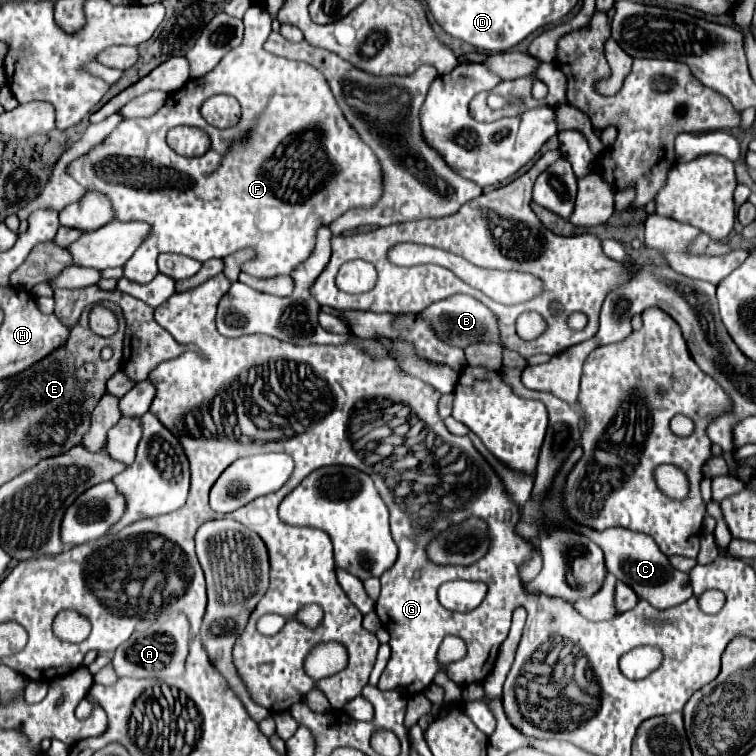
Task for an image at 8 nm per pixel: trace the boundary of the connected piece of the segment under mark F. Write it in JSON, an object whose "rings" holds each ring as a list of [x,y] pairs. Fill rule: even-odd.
{"rings":[[[252,5],[246,15],[244,15],[244,43],[240,45],[240,49],[234,49],[230,51],[228,55],[222,57],[222,61],[204,77],[200,79],[190,79],[182,89],[178,89],[176,93],[170,93],[164,107],[154,113],[152,117],[146,117],[146,119],[126,119],[122,121],[116,131],[102,143],[98,145],[96,149],[92,149],[88,155],[76,159],[70,167],[68,167],[68,173],[82,185],[82,187],[88,187],[88,189],[98,189],[100,193],[106,193],[110,197],[110,201],[114,201],[114,211],[118,213],[116,219],[120,221],[146,221],[152,225],[152,233],[150,237],[138,247],[138,251],[130,257],[128,265],[124,267],[124,275],[132,281],[138,281],[138,283],[148,283],[154,279],[154,261],[158,257],[158,253],[180,253],[180,255],[186,255],[186,257],[192,257],[200,263],[208,261],[208,259],[226,259],[228,255],[236,253],[238,249],[244,249],[244,247],[252,247],[258,255],[254,261],[248,261],[244,263],[240,269],[244,273],[250,273],[254,277],[260,277],[260,279],[272,279],[272,277],[278,277],[278,275],[292,275],[294,269],[298,269],[314,251],[314,245],[316,245],[316,233],[320,227],[326,227],[330,225],[332,221],[336,221],[342,213],[346,213],[348,209],[370,209],[374,207],[380,197],[382,197],[382,191],[384,191],[384,175],[382,175],[382,167],[380,167],[380,161],[376,157],[376,153],[360,139],[360,135],[352,129],[352,125],[346,121],[342,109],[338,107],[326,79],[322,77],[322,73],[318,73],[318,69],[306,65],[306,63],[300,63],[300,61],[288,61],[288,59],[282,59],[282,57],[276,57],[276,55],[270,55],[262,49],[262,45],[266,43],[266,29],[272,29],[270,27],[270,21],[272,17],[268,15],[266,9],[262,9],[260,5]],[[210,91],[218,91],[218,93],[226,93],[226,95],[234,95],[240,105],[242,105],[242,115],[238,119],[238,125],[232,125],[228,129],[218,129],[218,127],[212,127],[204,121],[204,117],[200,115],[200,105],[206,101],[206,97],[210,97]],[[176,125],[192,125],[192,127],[200,127],[204,129],[210,139],[212,139],[212,145],[210,149],[206,151],[206,155],[220,155],[220,149],[226,149],[224,151],[224,157],[220,159],[220,165],[210,171],[210,173],[202,173],[204,171],[204,161],[200,157],[180,157],[178,153],[174,153],[168,145],[166,145],[166,133],[170,127],[176,127]]]}

